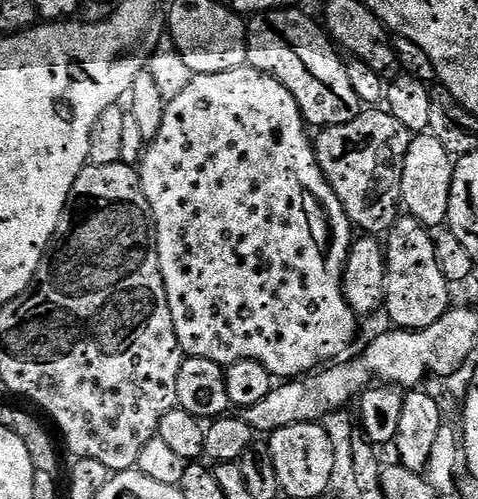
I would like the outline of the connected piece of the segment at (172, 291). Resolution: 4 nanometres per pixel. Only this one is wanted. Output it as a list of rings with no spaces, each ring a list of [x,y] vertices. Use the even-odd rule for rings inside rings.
[[[250,65],[229,69],[225,73],[196,75],[178,97],[173,97],[166,104],[161,129],[157,129],[157,137],[146,144],[137,170],[143,195],[151,210],[155,251],[159,255],[159,268],[169,301],[169,313],[173,317],[173,329],[184,356],[213,361],[225,369],[237,361],[257,361],[265,365],[267,372],[276,380],[290,381],[312,374],[316,369],[338,360],[342,356],[339,354],[350,345],[355,335],[357,316],[343,300],[343,266],[347,263],[353,242],[353,224],[341,201],[327,184],[327,178],[315,159],[312,136],[307,136],[306,130],[308,128],[293,93],[289,93],[289,89],[285,89],[285,85],[277,82],[272,75],[261,73]]]

